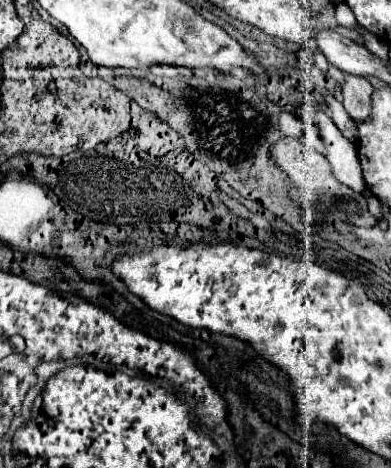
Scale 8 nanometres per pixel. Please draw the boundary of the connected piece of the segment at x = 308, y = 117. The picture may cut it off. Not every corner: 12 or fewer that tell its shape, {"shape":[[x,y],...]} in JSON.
{"shape":[[302,104],[296,114],[318,128],[334,178],[366,190],[356,144],[342,136],[322,104]]}

